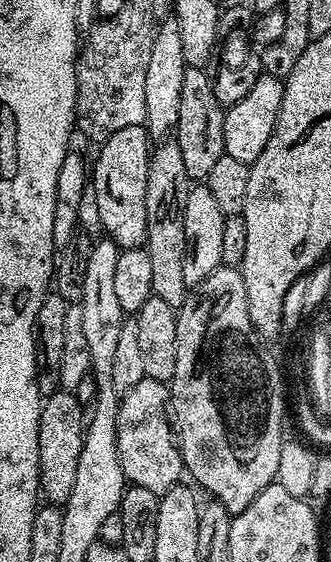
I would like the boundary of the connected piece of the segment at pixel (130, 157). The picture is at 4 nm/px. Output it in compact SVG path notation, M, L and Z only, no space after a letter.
M146 125L117 128L98 147L99 155L93 158L93 169L89 174L89 189L97 196L97 213L101 216L103 234L113 239L120 250L142 250L147 244L147 217L145 216L145 184L149 176L149 160L153 149L152 139Z

